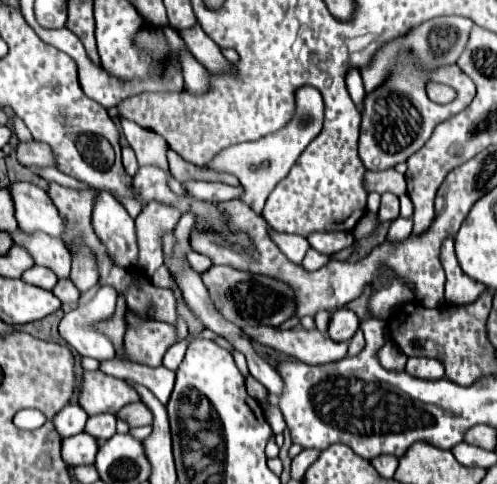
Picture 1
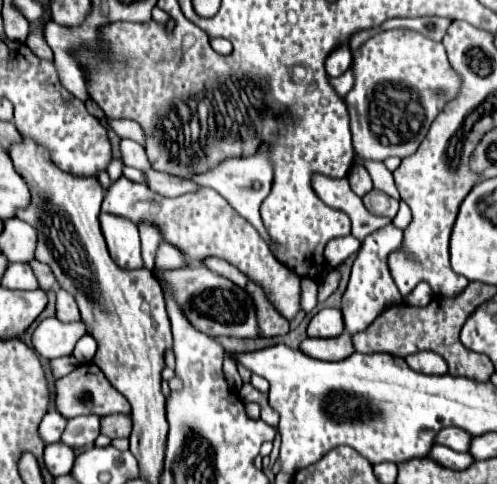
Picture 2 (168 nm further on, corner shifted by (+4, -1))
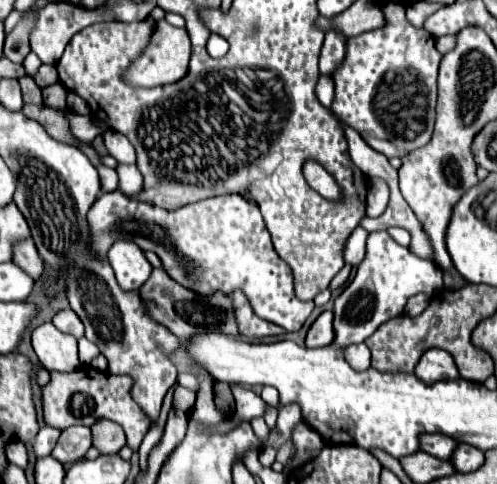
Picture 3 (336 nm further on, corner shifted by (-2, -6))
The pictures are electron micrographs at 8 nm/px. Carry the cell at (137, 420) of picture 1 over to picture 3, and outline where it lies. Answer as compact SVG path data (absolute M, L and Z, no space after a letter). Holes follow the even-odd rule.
M99 421L91 427L93 431L93 445L101 451L101 453L117 453L121 447L125 447L127 437L123 427L119 427L113 421Z

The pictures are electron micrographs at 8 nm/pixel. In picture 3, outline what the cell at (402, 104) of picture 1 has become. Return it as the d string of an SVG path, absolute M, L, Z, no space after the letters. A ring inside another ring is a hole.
M381 5L387 25L347 43L347 57L333 73L335 101L331 111L345 125L353 127L363 141L385 155L403 157L431 141L437 109L437 75L443 55L435 49L435 39L425 29L415 29L405 19L405 7Z

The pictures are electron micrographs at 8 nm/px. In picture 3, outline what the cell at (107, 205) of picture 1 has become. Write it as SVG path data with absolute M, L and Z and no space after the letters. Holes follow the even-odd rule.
M119 239L111 245L107 259L115 271L119 285L125 291L139 289L151 275L153 267L145 257L145 251L127 239Z

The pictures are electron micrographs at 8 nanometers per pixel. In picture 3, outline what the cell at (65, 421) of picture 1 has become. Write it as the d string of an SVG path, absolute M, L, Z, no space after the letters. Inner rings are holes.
M43 425L43 427L39 429L39 433L37 433L37 437L35 437L35 443L33 443L35 455L37 455L37 457L47 457L47 455L51 455L51 451L53 451L59 435L61 435L59 429Z

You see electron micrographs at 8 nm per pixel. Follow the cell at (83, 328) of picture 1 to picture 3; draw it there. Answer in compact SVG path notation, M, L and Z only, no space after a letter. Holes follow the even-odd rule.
M85 337L79 339L79 361L81 361L81 365L89 365L97 355L99 355L99 347L95 347L95 343L87 341Z

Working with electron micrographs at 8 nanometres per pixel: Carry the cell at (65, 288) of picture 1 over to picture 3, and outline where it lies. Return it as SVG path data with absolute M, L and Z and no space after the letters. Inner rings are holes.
M33 239L21 241L21 243L15 247L13 263L17 263L21 269L25 269L35 281L43 281L43 277L45 277L45 265L43 265L43 261L39 259L39 253L37 253L37 249L35 249Z

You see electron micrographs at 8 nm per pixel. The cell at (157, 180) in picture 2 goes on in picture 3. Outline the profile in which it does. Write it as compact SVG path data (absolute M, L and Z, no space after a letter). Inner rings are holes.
M119 165L119 191L127 195L135 195L139 189L143 189L143 175L139 175L139 169L135 165Z

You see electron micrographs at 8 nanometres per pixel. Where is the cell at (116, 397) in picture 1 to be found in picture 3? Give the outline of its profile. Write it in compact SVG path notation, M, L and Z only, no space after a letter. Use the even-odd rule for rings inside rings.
M91 365L79 367L71 373L51 371L51 381L43 387L43 419L47 425L57 429L67 429L71 425L87 425L91 427L99 419L109 419L119 423L125 429L127 445L137 451L145 433L151 427L151 421L141 411L139 405L129 395L131 379L121 375L111 375L105 371L97 371Z

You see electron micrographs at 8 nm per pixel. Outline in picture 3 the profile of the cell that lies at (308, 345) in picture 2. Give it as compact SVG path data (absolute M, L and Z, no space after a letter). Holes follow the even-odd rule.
M357 343L357 345L349 345L343 349L343 355L347 359L347 363L355 369L355 371L363 371L371 367L371 353L369 347L365 343Z

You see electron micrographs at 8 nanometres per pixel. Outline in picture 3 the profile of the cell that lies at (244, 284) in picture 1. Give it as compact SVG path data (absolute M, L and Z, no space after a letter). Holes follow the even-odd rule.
M153 269L151 277L141 287L141 295L143 301L147 303L151 317L163 323L165 327L169 327L181 341L187 341L193 335L201 335L201 333L223 333L231 337L239 335L239 327L235 325L231 295L223 295L223 291L217 291L215 295L199 295L175 283L165 269Z

